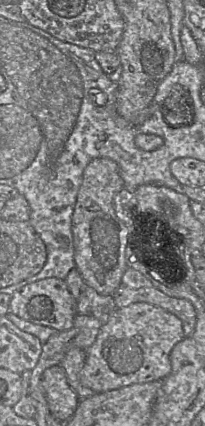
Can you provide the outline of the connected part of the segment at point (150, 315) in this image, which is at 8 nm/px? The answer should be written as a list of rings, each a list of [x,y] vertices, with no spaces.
[[[137,302],[116,309],[86,350],[81,384],[97,394],[138,383],[163,381],[171,371],[170,351],[184,337],[179,318],[160,307]]]

